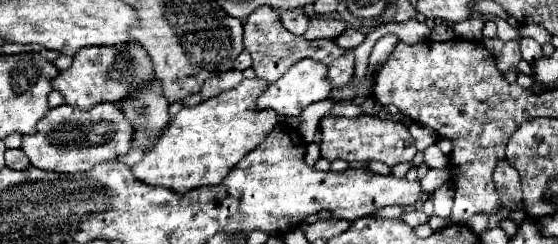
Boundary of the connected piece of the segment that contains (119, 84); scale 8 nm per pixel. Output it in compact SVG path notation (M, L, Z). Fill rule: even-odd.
M130 42L118 48L92 46L92 48L82 48L78 54L74 54L72 66L60 72L52 80L52 88L64 96L66 104L86 110L100 102L122 100L130 92L130 88L140 86L142 82L148 82L152 76L154 76L154 70L152 70L150 56L138 42Z

